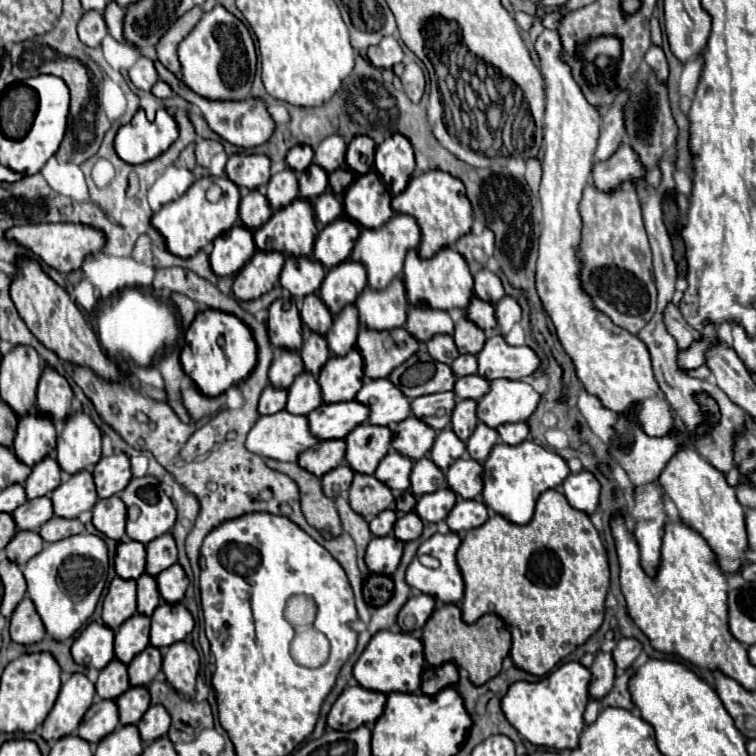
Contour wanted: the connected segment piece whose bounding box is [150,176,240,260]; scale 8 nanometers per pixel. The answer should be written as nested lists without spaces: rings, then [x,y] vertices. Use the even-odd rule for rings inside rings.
[[[206,176],[198,182],[194,182],[186,194],[182,194],[178,200],[162,206],[150,220],[150,224],[162,234],[164,242],[166,242],[166,250],[178,258],[192,258],[196,252],[210,248],[212,240],[218,238],[222,232],[230,230],[236,222],[238,222],[238,202],[240,202],[240,192],[236,184],[230,184],[230,180],[224,178],[212,178]],[[212,184],[218,184],[222,188],[222,198],[216,204],[210,204],[206,200],[206,190]]]

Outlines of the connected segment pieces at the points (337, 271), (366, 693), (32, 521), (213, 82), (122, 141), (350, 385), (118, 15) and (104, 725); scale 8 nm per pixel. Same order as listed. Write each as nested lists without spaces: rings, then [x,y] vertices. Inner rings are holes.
[[[346,260],[338,264],[338,268],[328,270],[318,290],[318,296],[332,314],[338,314],[344,306],[356,302],[364,286],[366,286],[366,272],[362,272],[358,264],[350,264],[350,260]]]
[[[362,686],[346,688],[332,704],[328,724],[338,732],[350,732],[358,726],[374,724],[382,714],[384,704],[386,696],[380,692],[372,692]]]
[[[46,496],[38,500],[28,500],[26,504],[22,504],[22,508],[16,508],[12,512],[16,528],[20,532],[38,532],[42,524],[46,524],[52,516],[54,516],[52,502]]]
[[[216,4],[210,12],[202,14],[200,22],[178,46],[178,58],[182,64],[182,76],[184,76],[182,82],[198,96],[206,100],[222,100],[222,102],[238,102],[238,100],[250,98],[250,86],[252,86],[254,72],[256,72],[254,42],[252,42],[248,28],[236,16],[232,16],[224,6]]]
[[[164,108],[156,110],[156,118],[152,122],[146,118],[144,110],[138,110],[134,118],[118,130],[114,148],[124,162],[142,164],[166,152],[176,138],[178,126]]]
[[[352,348],[344,358],[332,356],[318,376],[324,402],[336,404],[354,400],[356,392],[362,388],[362,378],[362,356],[358,356],[356,348]]]
[[[110,2],[106,12],[104,12],[104,20],[106,20],[106,26],[108,26],[108,32],[122,44],[128,44],[128,40],[124,38],[124,10],[116,4],[116,2]]]
[[[96,700],[78,726],[78,736],[90,744],[98,744],[118,726],[118,708],[114,700]]]

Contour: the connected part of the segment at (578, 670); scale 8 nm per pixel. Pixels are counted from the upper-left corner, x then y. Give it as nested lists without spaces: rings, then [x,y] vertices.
[[[566,662],[536,684],[516,682],[508,688],[502,710],[508,722],[520,732],[522,738],[534,746],[546,746],[550,750],[574,750],[580,742],[584,728],[584,710],[588,704],[590,670],[578,662]]]

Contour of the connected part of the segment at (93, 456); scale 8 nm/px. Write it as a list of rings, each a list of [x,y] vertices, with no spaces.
[[[84,412],[68,416],[56,448],[60,468],[70,476],[92,468],[100,460],[100,442],[98,426]]]

